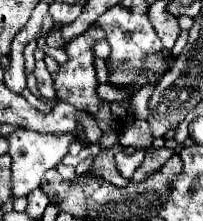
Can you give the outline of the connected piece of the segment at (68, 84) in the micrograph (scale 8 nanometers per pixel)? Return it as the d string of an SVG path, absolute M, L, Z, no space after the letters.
M92 25L86 33L78 35L76 39L72 39L68 43L68 47L64 47L68 59L64 65L60 65L60 69L54 73L54 89L56 89L56 95L58 95L58 101L68 101L70 105L86 111L88 115L92 115L98 123L98 127L102 127L102 137L100 137L100 149L106 153L108 149L116 147L118 141L120 141L120 133L122 133L122 125L116 117L112 117L112 111L110 111L110 103L108 101L102 101L96 93L98 89L98 77L96 77L96 67L94 67L94 59L96 55L92 53L92 47L100 41L100 39L106 39L104 31L100 31L96 25Z

